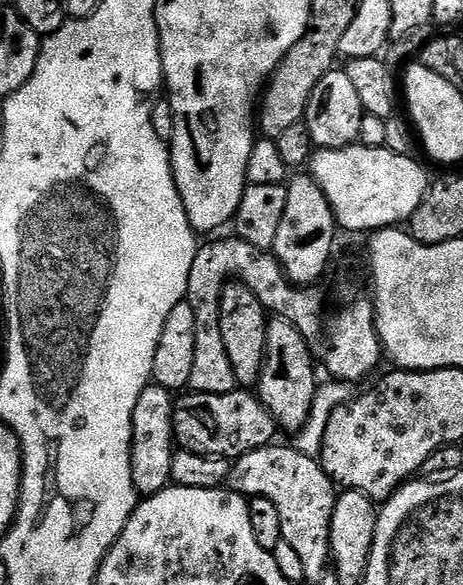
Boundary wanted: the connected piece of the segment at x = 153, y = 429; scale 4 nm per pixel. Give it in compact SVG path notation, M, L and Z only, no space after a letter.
M149 384L141 392L137 400L137 408L133 410L133 432L131 433L131 467L133 468L133 484L140 495L150 496L167 489L172 485L171 469L176 452L175 429L173 416L175 415L176 399L172 391L158 384Z

